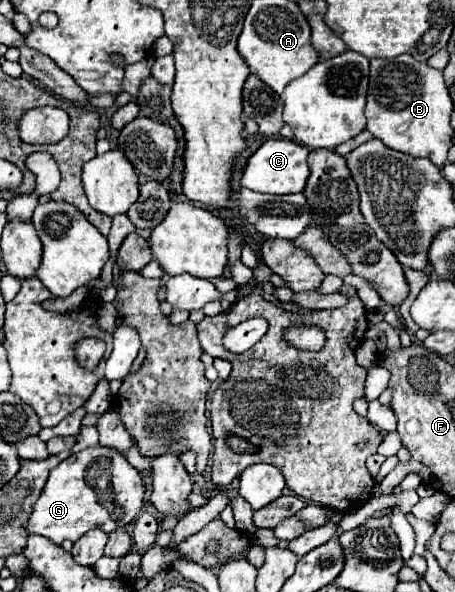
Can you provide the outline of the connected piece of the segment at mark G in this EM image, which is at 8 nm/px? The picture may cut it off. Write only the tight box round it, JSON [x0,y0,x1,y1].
[27,446,145,544]

